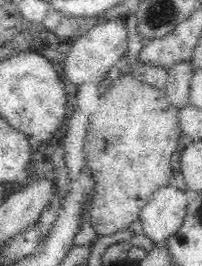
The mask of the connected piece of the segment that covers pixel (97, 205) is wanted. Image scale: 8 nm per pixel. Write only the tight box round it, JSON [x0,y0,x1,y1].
[83,72,183,235]

